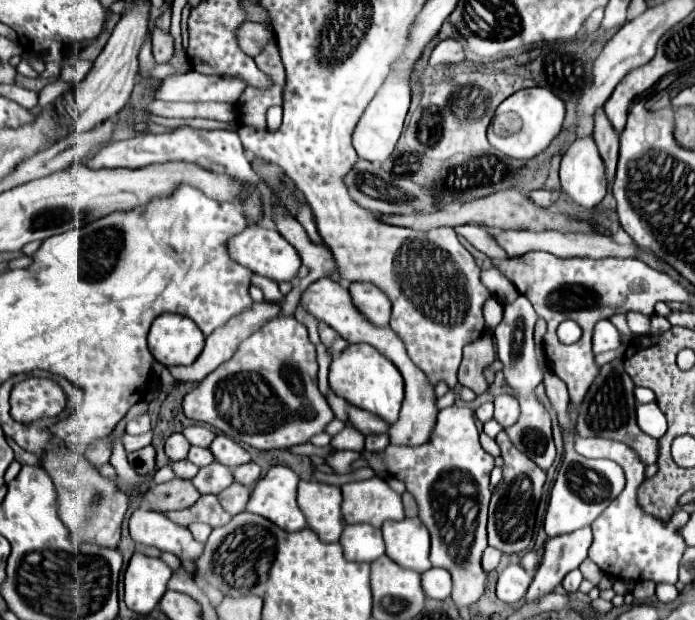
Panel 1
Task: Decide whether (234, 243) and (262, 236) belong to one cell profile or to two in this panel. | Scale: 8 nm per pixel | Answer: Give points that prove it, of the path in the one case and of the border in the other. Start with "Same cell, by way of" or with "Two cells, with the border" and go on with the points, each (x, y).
Same cell, by way of (248, 234)

